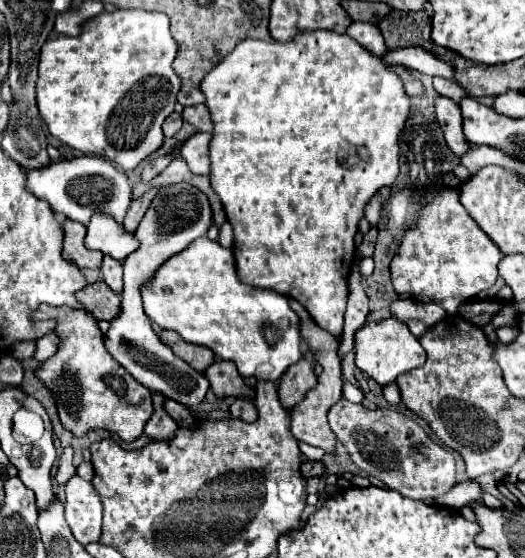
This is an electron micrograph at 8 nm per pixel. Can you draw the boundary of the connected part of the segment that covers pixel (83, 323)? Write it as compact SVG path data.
M45 307L37 309L35 319L55 319L55 333L61 337L59 351L47 359L37 377L51 389L61 423L81 437L89 429L107 429L117 433L123 441L133 441L143 433L145 423L153 415L151 391L141 387L105 349L103 333L97 321L87 311L75 311L69 307Z

